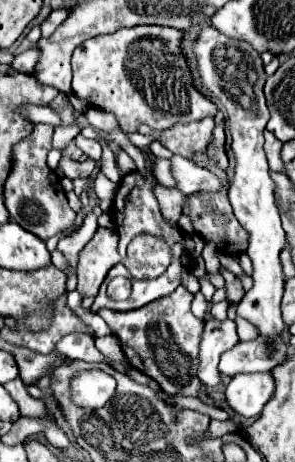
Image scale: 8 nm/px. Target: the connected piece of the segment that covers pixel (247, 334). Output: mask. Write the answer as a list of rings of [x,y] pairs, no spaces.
[[[237,317],[237,331],[239,331],[239,339],[241,341],[253,341],[253,337],[257,335],[257,329],[249,323],[249,321],[245,321],[245,319],[241,319],[241,317]]]

